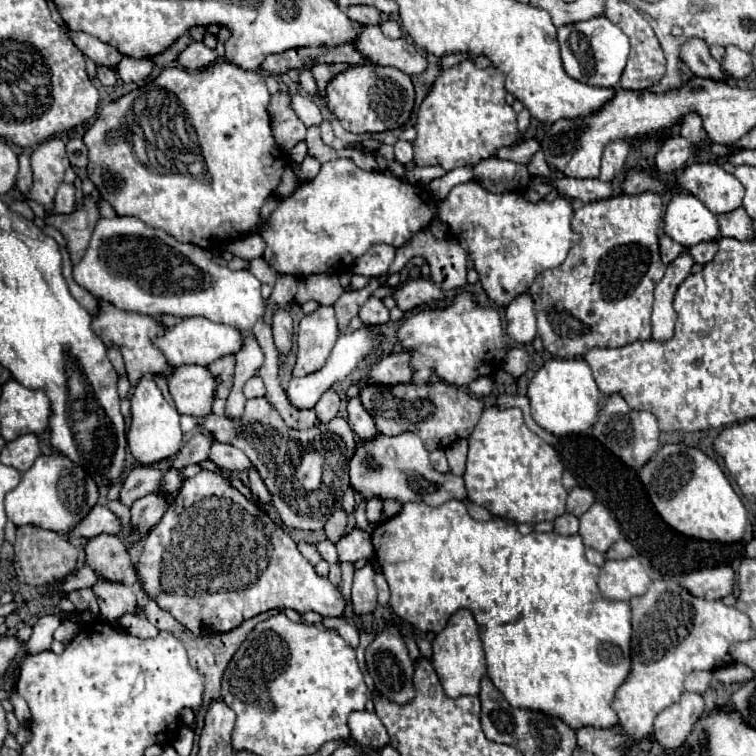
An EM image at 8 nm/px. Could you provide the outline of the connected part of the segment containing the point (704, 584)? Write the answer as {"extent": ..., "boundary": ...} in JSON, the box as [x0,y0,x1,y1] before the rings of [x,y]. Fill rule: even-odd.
{"extent":[679,567,735,599],"boundary":[[[713,567],[693,571],[679,579],[679,585],[695,597],[703,599],[721,599],[731,593],[735,573],[731,567]]]}

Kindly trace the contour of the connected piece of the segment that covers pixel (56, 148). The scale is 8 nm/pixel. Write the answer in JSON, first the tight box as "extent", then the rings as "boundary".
{"extent":[29,137,69,207],"boundary":[[[57,137],[41,143],[31,155],[33,169],[33,187],[29,199],[51,207],[57,187],[63,181],[63,173],[69,167],[69,159],[65,153],[65,143]]]}

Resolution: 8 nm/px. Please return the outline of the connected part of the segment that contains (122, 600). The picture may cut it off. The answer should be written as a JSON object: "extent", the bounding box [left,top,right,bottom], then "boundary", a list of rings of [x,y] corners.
{"extent":[91,579,137,623],"boundary":[[[97,579],[97,583],[91,587],[95,597],[99,597],[99,609],[101,619],[107,623],[117,621],[123,613],[135,613],[137,611],[137,597],[135,589],[125,583]]]}

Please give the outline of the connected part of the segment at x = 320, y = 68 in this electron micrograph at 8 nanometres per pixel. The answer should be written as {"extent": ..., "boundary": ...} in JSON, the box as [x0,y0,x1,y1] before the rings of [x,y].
{"extent":[311,63,349,97],"boundary":[[[317,63],[311,67],[311,73],[317,81],[317,87],[319,87],[319,95],[323,97],[325,95],[325,85],[341,71],[345,71],[349,65],[347,63]]]}

